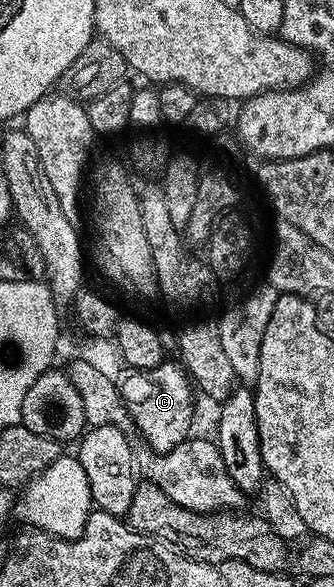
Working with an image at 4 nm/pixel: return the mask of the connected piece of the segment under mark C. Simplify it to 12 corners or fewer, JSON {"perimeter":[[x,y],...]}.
{"perimeter":[[164,360],[118,391],[156,454],[191,437],[192,383]]}

